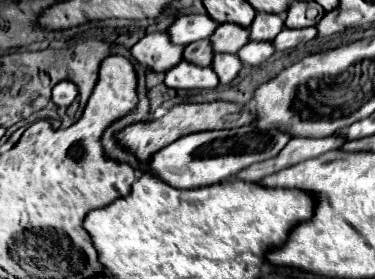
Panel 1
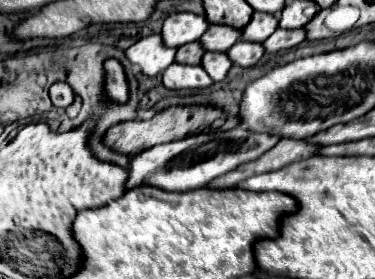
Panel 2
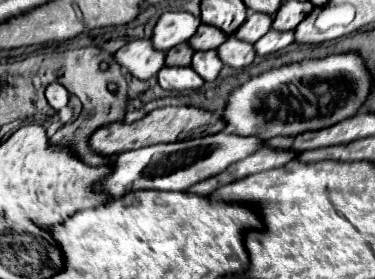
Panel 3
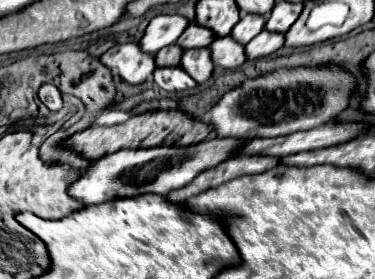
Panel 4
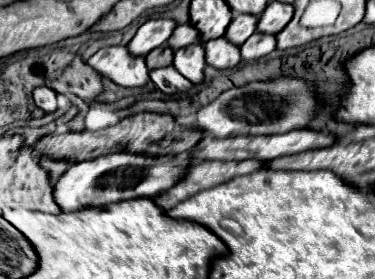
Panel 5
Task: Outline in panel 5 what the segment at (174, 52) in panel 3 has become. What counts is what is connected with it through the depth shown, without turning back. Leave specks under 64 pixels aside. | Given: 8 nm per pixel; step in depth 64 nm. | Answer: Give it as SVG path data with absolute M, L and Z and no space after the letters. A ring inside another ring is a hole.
M160 46L154 48L150 54L146 54L146 64L150 70L154 68L162 68L162 66L170 66L174 60L174 50L168 46Z

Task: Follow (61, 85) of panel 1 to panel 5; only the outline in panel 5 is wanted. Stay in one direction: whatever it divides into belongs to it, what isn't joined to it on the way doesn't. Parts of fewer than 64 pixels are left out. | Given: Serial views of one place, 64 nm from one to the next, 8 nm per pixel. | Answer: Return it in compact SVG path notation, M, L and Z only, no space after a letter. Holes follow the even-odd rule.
M38 86L34 90L34 102L44 112L54 112L58 108L56 106L56 92L52 92L48 86Z

